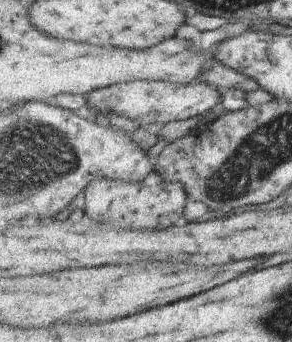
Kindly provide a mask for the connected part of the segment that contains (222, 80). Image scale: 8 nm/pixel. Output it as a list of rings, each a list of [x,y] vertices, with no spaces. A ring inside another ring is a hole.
[[[218,63],[212,69],[203,71],[199,82],[209,83],[218,89],[238,88],[247,91],[254,91],[261,88],[261,82],[258,83],[254,78],[247,76],[241,71],[231,68],[229,65]]]

